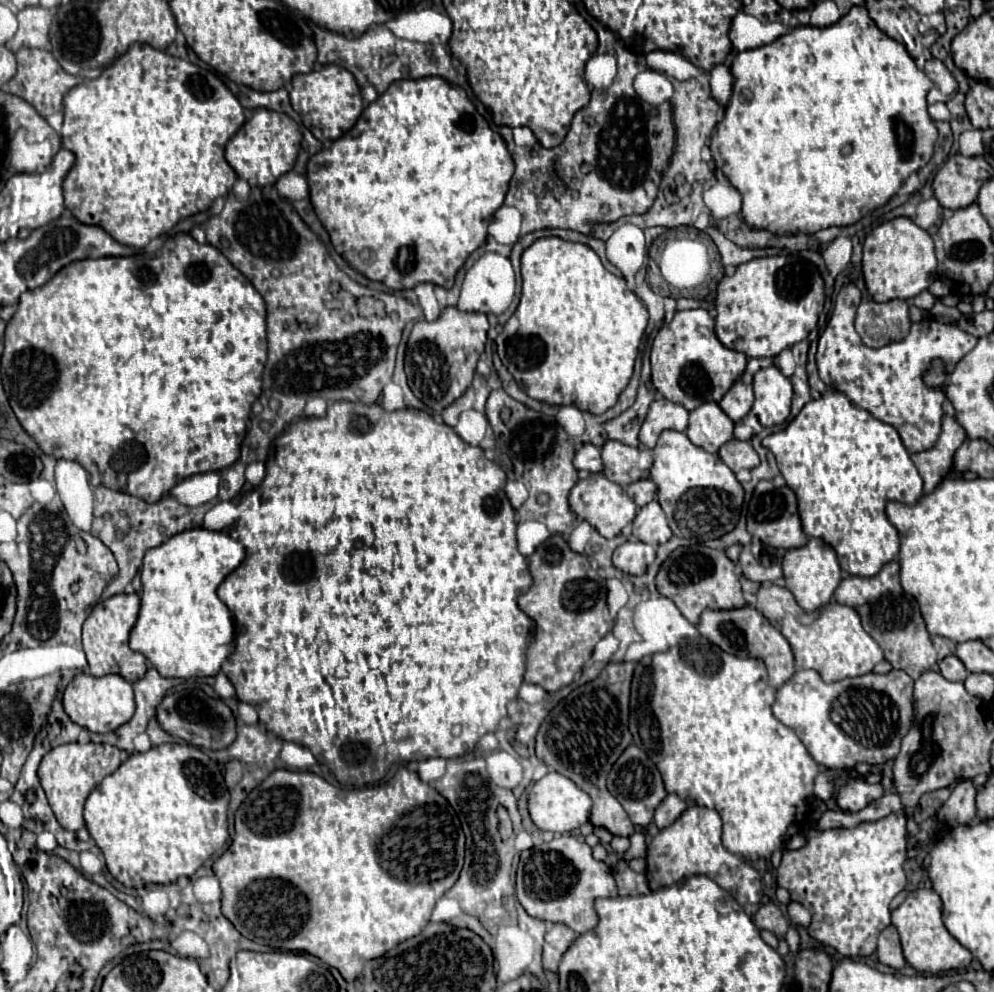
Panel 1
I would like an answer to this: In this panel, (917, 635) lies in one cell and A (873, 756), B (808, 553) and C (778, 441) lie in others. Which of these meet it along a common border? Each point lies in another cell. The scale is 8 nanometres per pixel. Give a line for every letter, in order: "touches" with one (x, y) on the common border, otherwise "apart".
A: touches (905, 672)
B: touches (837, 587)
C: touches (871, 575)

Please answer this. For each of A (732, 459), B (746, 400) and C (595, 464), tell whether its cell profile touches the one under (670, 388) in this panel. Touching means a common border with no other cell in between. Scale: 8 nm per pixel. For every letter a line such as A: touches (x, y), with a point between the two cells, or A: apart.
A: apart
B: touches (732, 386)
C: apart

